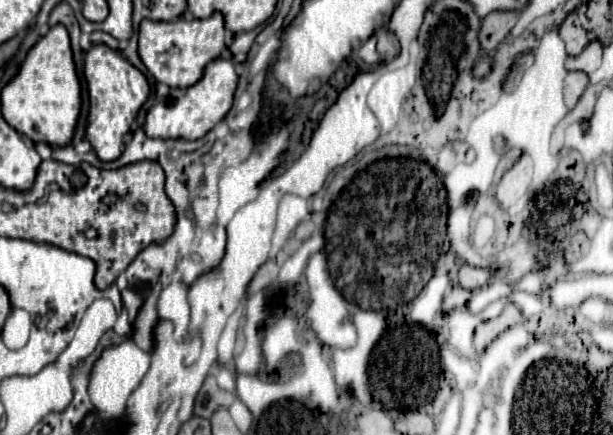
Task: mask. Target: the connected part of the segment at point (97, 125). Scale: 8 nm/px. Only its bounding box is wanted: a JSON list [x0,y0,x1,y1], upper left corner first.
[84,43,150,161]

